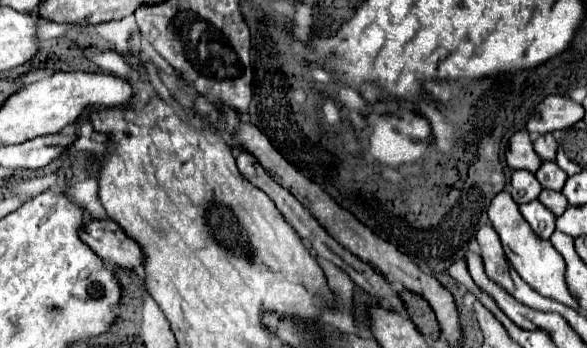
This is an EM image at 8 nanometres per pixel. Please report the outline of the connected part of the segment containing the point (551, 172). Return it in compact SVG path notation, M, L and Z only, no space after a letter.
M543 162L541 170L535 176L543 188L551 188L551 190L561 190L567 180L567 174L557 166L557 162Z

